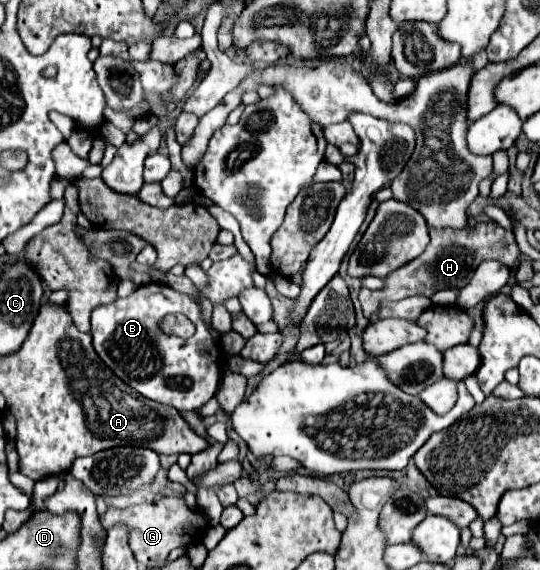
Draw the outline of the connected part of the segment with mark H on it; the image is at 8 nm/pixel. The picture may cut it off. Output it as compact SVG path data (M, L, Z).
M476 223L474 227L468 225L468 229L462 229L462 231L430 229L430 237L432 237L432 241L420 257L416 257L414 261L408 261L406 265L392 271L384 279L384 289L380 289L380 291L362 289L360 291L360 305L362 305L362 313L366 319L372 319L378 313L380 305L388 303L388 301L400 301L400 299L406 299L412 295L432 297L440 289L458 291L468 283L468 279L472 277L472 273L476 271L476 267L482 261L496 259L496 261L504 263L506 267L512 267L516 257L520 255L514 233L506 233L496 223Z

